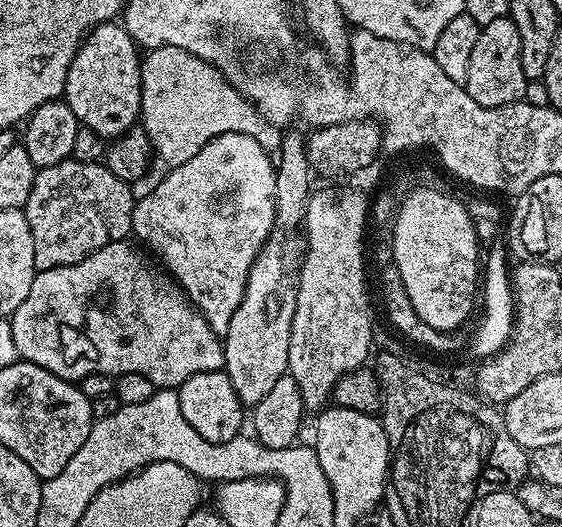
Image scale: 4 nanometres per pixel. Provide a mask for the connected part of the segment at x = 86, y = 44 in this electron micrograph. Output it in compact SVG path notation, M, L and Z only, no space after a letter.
M108 22L100 24L80 43L73 62L67 71L67 81L63 87L65 102L73 110L80 125L93 130L104 138L118 138L124 136L130 128L136 127L141 113L141 52L134 40L127 34L127 29Z

